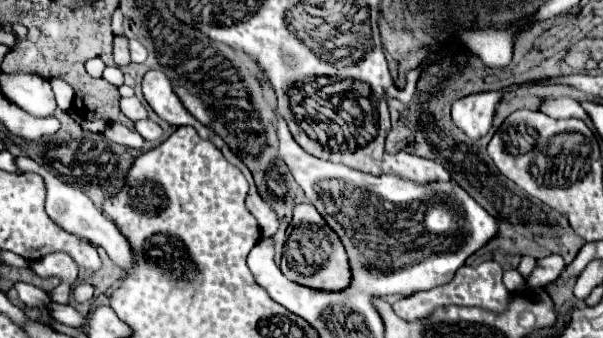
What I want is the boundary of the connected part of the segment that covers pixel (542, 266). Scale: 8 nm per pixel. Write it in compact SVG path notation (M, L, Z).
M551 254L542 259L537 260L536 268L532 270L532 274L528 276L528 284L536 284L536 286L544 286L548 282L554 282L565 269L564 259L558 254Z

